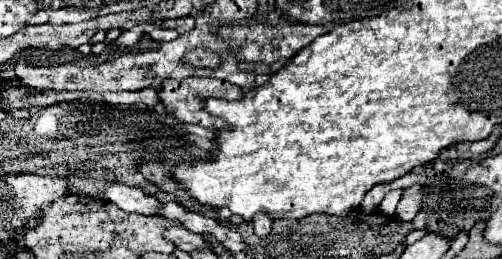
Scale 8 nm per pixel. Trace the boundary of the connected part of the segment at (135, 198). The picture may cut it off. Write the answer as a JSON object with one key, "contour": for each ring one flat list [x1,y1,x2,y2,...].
{"contour":[[110,184,104,190,106,200,114,202,118,208,126,210,126,212,136,212,136,214,146,214,146,216,154,216,158,214,162,202,152,196,146,194,142,188,132,188,126,184]]}

